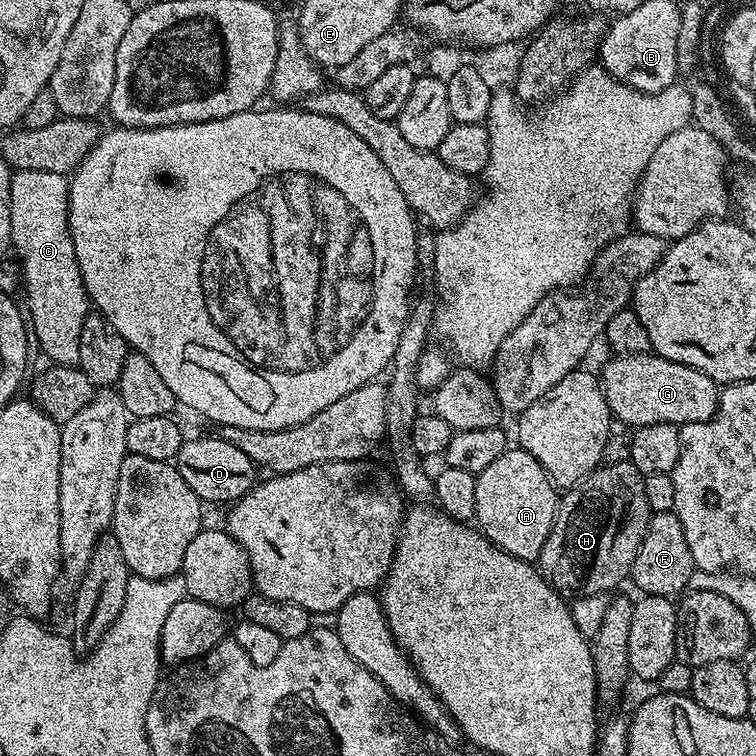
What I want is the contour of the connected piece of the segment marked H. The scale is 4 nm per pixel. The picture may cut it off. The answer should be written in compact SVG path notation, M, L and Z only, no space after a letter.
M623 460L617 464L601 463L586 479L573 484L563 493L556 510L556 521L550 530L550 538L546 538L546 546L542 546L538 561L544 579L557 592L572 598L586 594L611 593L616 590L612 588L629 579L634 558L648 529L650 509L646 502L644 478L645 476L632 465L631 460Z

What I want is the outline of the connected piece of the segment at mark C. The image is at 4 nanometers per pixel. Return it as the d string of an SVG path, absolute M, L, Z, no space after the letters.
M26 170L15 171L11 178L11 192L10 192L10 224L11 224L11 240L14 252L17 252L17 259L20 263L22 273L22 284L26 286L26 300L28 302L27 311L28 320L30 323L30 330L33 337L38 340L41 350L51 359L51 363L59 367L77 367L80 363L78 358L78 341L81 337L82 326L85 324L85 318L91 311L91 300L88 297L88 292L85 290L85 283L82 282L81 270L78 268L77 255L74 251L73 238L70 236L69 230L69 204L68 204L68 185L69 179L60 174L53 174L49 171L40 170Z

